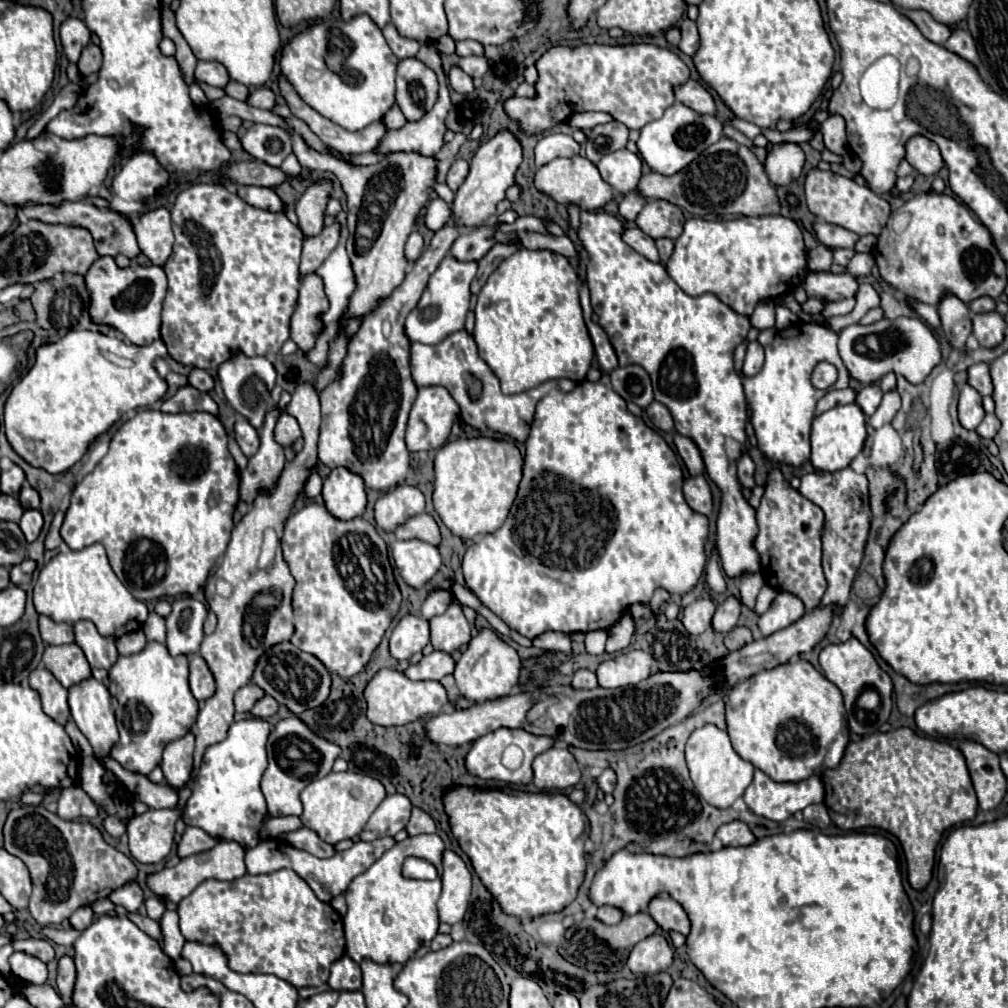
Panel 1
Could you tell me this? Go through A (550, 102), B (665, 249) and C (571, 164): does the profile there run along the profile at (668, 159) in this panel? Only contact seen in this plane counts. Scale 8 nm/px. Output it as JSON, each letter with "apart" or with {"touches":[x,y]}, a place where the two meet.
{"A":{"touches":[657,118]},"B":"apart","C":"apart"}

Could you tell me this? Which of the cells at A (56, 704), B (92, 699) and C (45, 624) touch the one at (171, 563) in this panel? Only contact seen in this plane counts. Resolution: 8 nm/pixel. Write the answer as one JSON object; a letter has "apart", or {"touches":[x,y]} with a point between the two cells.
{"A":"apart","B":"apart","C":"apart"}

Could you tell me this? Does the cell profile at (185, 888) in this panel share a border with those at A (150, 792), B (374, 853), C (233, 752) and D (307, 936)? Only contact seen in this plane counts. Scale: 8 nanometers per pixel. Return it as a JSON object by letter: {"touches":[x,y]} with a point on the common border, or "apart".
{"A":"apart","B":{"touches":[244,862]},"C":{"touches":[234,842]},"D":{"touches":[212,878]}}

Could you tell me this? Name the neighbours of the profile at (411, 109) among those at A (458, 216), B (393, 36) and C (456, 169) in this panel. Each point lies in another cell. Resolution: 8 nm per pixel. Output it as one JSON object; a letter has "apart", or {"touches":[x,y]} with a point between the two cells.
{"A":"apart","B":{"touches":[407,57]},"C":"apart"}

